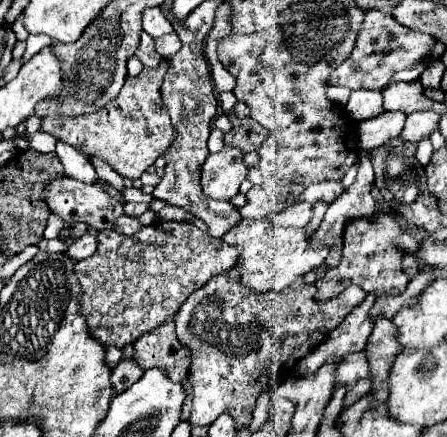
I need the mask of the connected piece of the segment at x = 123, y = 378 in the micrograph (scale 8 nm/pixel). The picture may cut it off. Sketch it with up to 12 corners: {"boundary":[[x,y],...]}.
{"boundary":[[121,359],[113,369],[113,387],[125,391],[143,375],[133,359]]}

